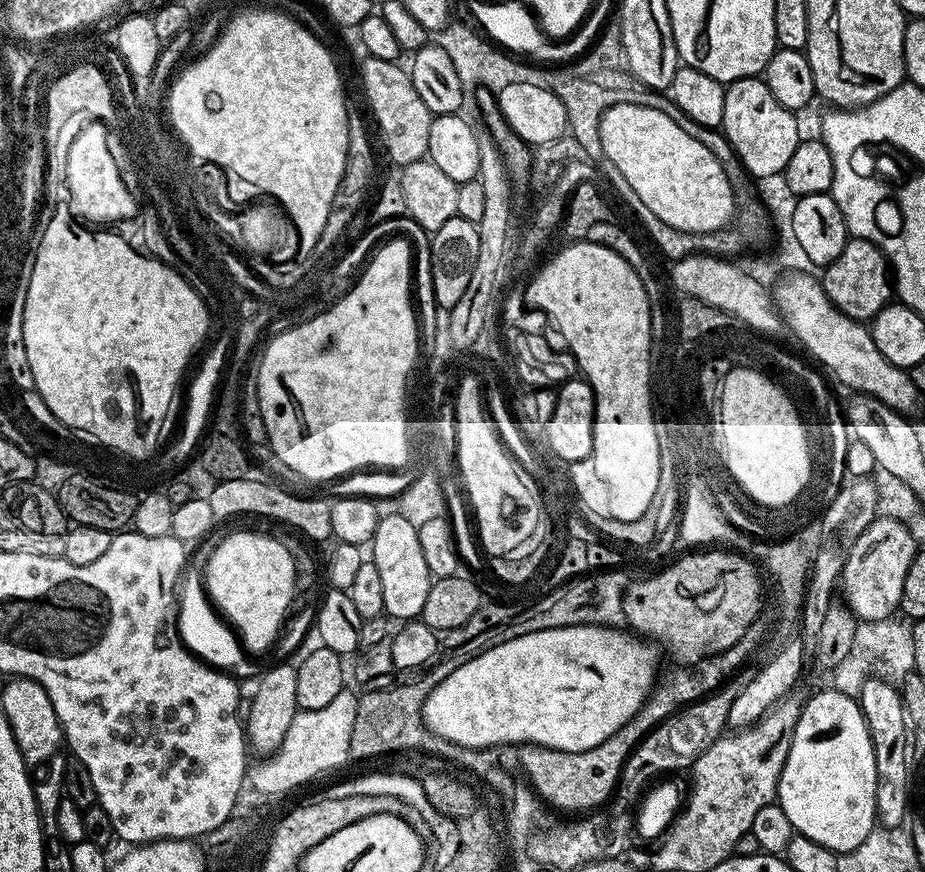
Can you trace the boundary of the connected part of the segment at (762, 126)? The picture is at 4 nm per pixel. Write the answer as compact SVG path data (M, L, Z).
M760 76L734 80L724 90L726 106L722 110L722 131L732 144L736 156L744 164L749 176L776 176L783 173L794 150L800 145L802 133L797 113L791 112L764 85Z

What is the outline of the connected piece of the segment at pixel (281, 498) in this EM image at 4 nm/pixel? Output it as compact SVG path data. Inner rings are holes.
M267 479L262 482L246 482L245 480L217 482L214 490L206 496L210 502L210 510L214 510L214 518L217 522L224 522L231 516L265 516L268 520L281 520L282 523L297 528L302 535L309 536L312 540L324 540L332 536L330 522L332 505L327 499L325 501L303 500L300 496L291 496L288 493L291 491L271 483Z

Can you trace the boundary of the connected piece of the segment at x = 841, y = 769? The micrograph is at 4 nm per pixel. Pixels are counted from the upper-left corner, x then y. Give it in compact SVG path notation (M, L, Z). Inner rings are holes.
M820 692L812 696L800 709L794 730L790 754L780 775L778 802L786 810L793 829L799 835L843 854L862 846L862 842L877 827L876 819L876 763L874 746L868 723L860 705L844 692Z

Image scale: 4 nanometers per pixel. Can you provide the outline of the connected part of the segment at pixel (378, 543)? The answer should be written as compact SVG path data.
M384 514L370 541L370 559L374 566L378 566L378 574L382 577L384 611L396 622L407 622L419 617L422 606L426 606L426 594L430 594L434 579L422 555L422 545L418 543L416 529L417 525L406 522L406 518Z

